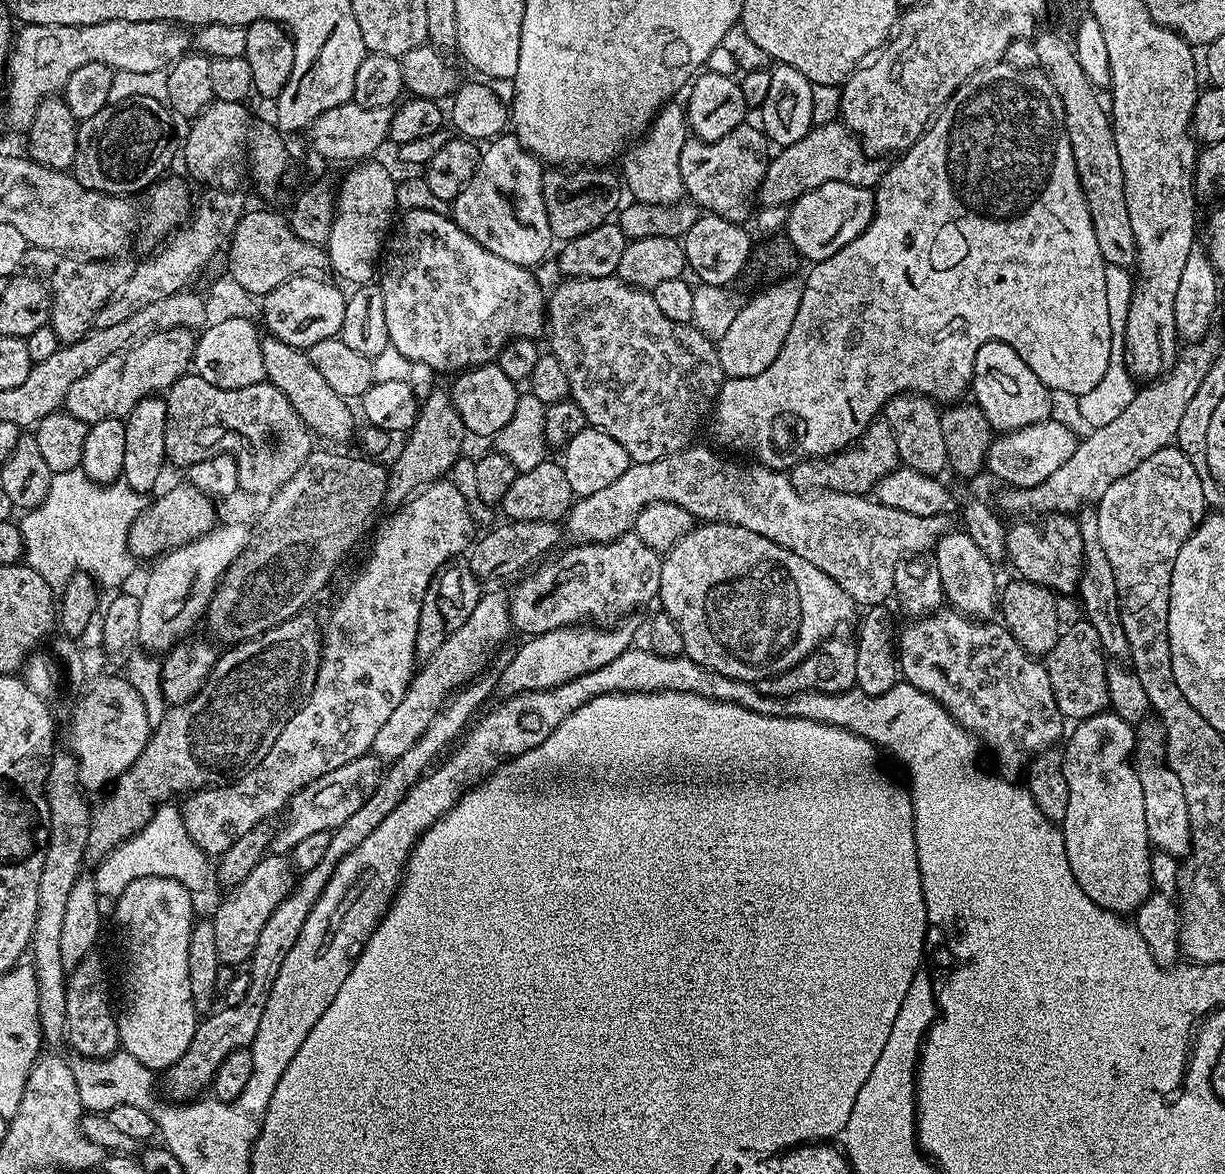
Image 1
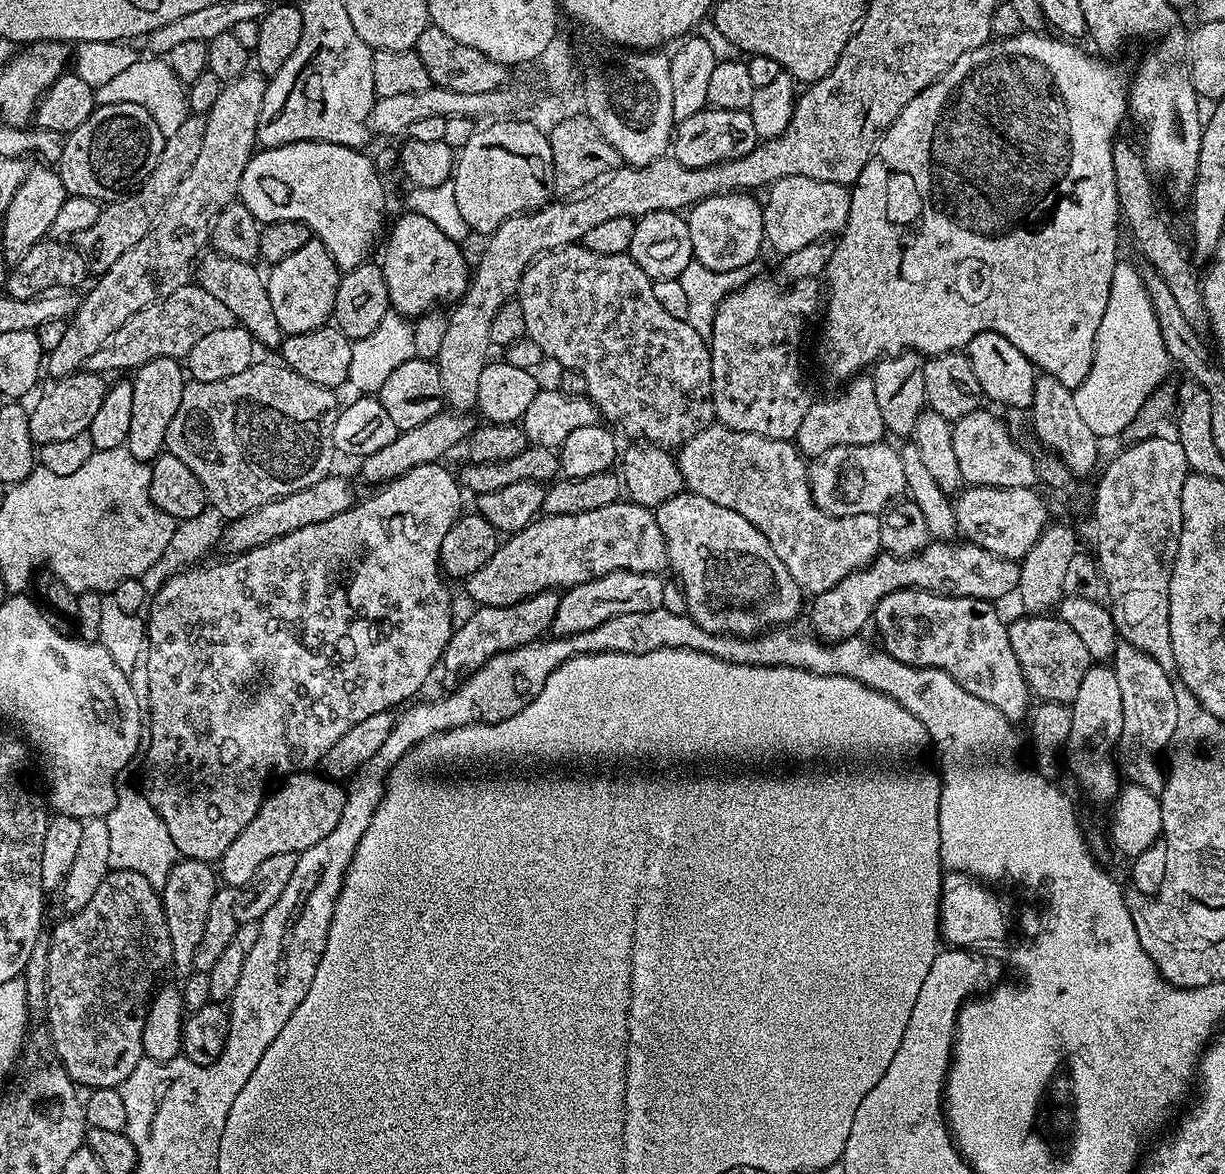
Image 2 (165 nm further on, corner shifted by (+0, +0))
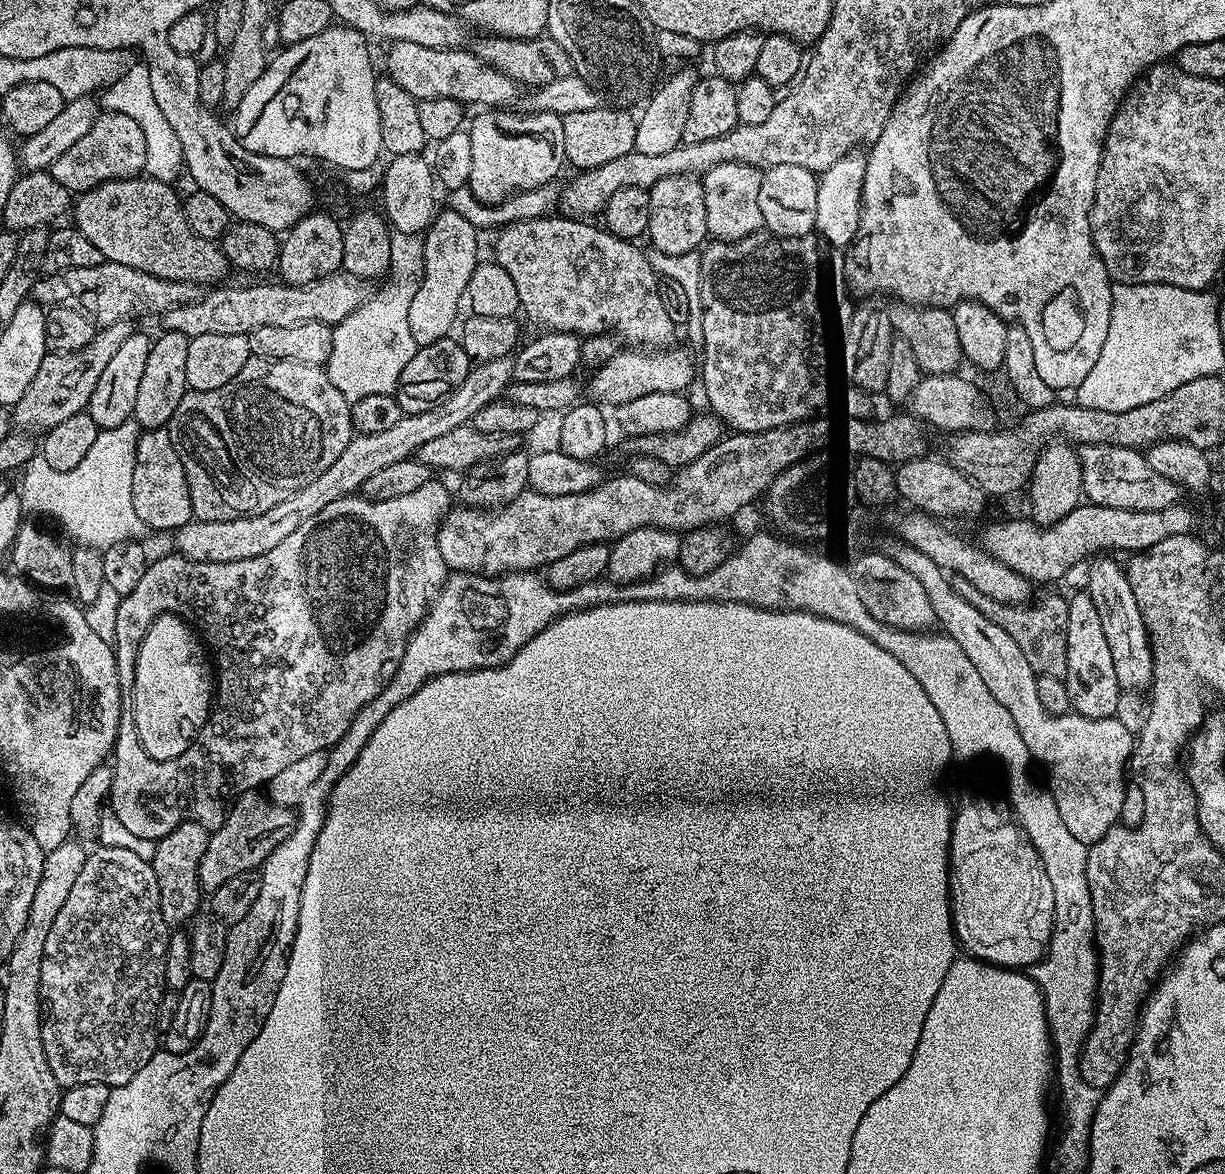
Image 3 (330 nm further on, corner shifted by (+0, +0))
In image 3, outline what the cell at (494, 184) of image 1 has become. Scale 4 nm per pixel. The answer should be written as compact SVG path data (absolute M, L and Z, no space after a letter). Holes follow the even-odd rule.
M484 110L481 116L473 122L472 128L467 129L470 138L470 178L466 185L468 191L474 194L474 198L478 198L483 204L501 204L503 200L507 200L510 196L515 196L518 192L529 192L531 188L543 188L549 185L552 179L560 172L560 167L565 167L564 159L564 143L562 142L562 119L561 117L550 114L549 112L529 112L525 111L524 116L514 116L510 110Z

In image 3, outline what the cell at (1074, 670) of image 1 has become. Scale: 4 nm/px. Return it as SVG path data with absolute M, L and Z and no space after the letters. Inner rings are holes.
M962 579L955 581L958 594L970 602L970 606L978 606L990 622L998 622L1014 642L1018 642L1018 647L1022 650L1022 655L1026 662L1036 671L1037 676L1063 676L1066 674L1066 630L1068 629L1068 601L1062 595L1044 596L1040 601L1029 603L1027 606L1018 604L1003 604L994 602L994 598L986 598L982 590L974 590L970 582Z

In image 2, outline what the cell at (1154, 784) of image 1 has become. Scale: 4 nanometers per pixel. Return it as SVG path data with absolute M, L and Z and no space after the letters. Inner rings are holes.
M1123 642L1117 643L1110 666L1116 671L1118 690L1122 694L1119 771L1125 777L1128 775L1127 779L1131 783L1140 784L1143 788L1151 790L1159 789L1162 784L1162 772L1161 769L1160 772L1156 769L1156 751L1169 743L1170 737L1174 734L1174 726L1178 724L1177 685L1169 669L1163 668L1157 660L1147 656L1142 650Z

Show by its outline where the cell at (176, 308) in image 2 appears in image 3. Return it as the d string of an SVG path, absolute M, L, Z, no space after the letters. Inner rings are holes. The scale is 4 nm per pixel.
M343 270L309 284L252 284L249 288L215 287L199 300L165 312L163 327L186 337L202 334L238 334L247 336L258 326L294 326L298 322L322 322L337 325L360 309L366 299L365 281Z

